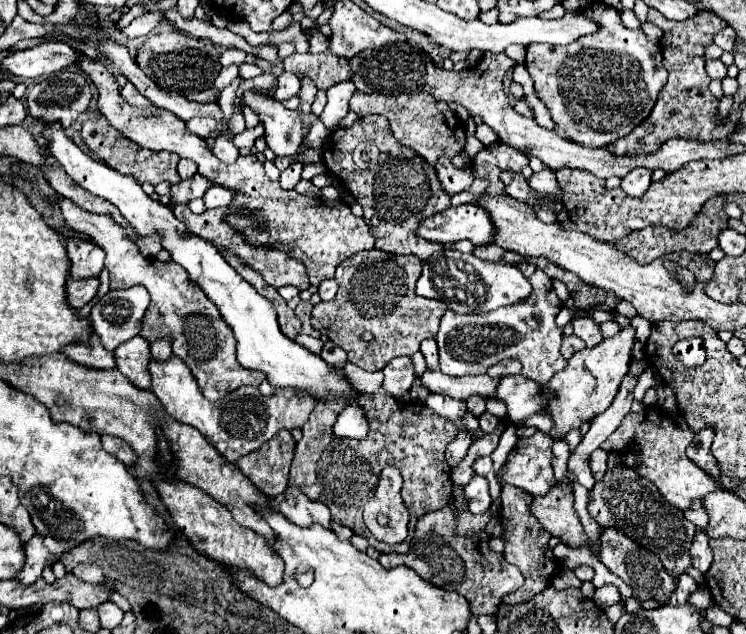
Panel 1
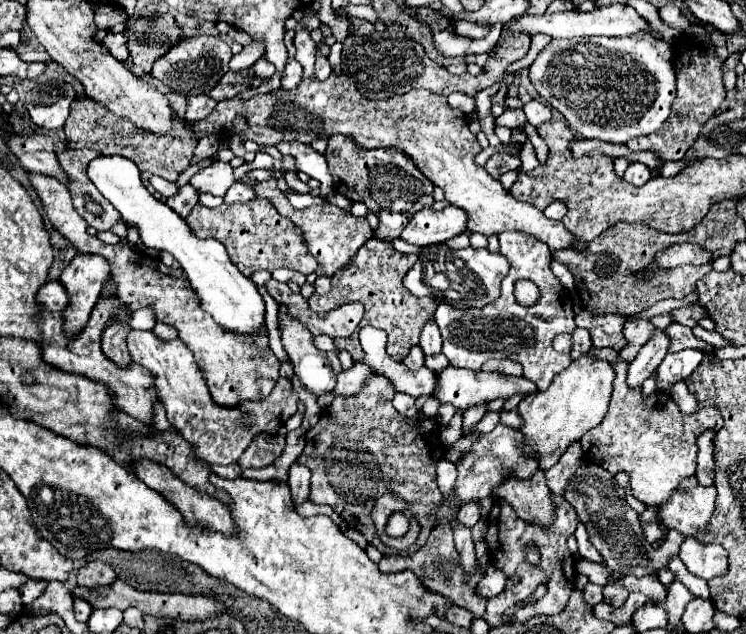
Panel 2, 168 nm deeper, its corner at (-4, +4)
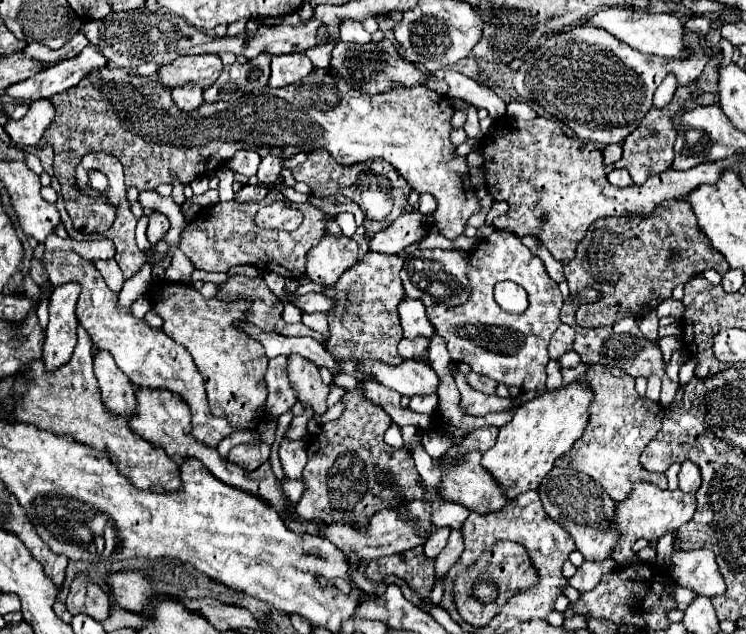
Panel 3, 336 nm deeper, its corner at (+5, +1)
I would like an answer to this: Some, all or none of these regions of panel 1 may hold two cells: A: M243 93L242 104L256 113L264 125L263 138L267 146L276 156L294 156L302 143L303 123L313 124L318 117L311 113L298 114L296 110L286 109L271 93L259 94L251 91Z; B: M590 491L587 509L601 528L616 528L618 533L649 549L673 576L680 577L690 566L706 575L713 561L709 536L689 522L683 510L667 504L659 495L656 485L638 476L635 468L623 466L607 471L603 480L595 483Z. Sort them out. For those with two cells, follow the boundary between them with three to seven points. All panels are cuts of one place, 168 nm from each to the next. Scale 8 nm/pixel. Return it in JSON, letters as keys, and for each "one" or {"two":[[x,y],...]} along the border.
{"A":"one","B":{"two":[[697,529],[688,549],[691,565]]}}

